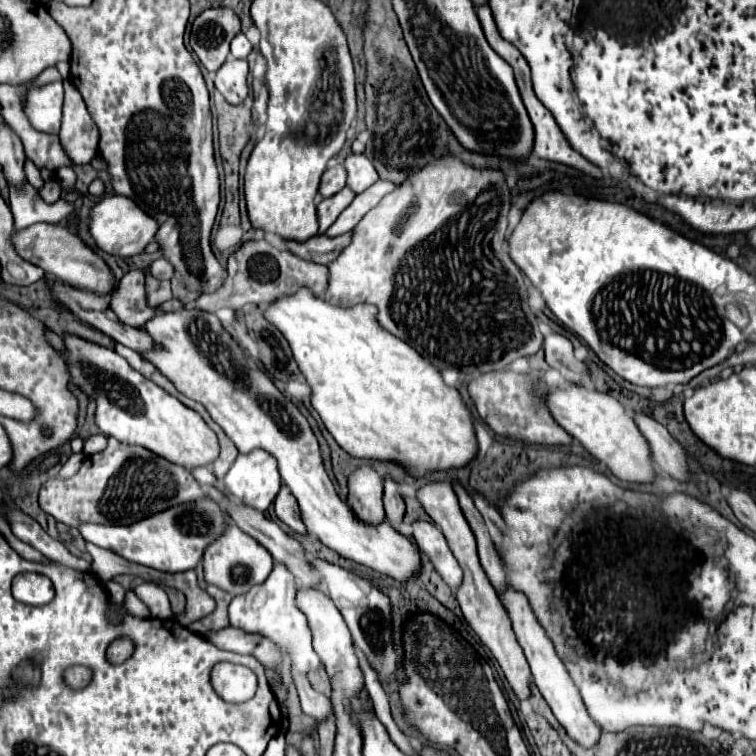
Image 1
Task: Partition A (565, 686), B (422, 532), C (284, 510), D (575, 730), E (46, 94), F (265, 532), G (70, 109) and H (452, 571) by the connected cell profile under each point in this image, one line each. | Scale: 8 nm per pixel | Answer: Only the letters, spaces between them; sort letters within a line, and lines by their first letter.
A D
B H
C
E
F
G

